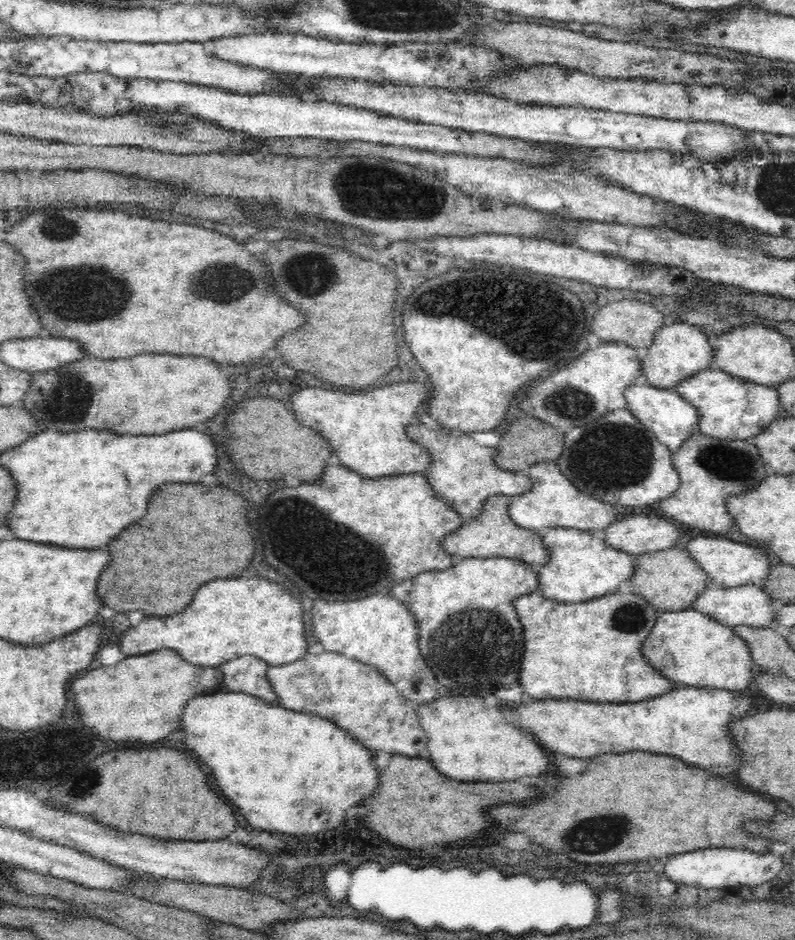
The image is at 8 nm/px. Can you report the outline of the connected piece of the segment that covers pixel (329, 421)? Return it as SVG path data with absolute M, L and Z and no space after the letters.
M394 382L368 390L366 394L304 388L290 400L296 420L320 432L344 466L366 478L374 478L425 473L429 464L428 451L410 439L407 427L417 420L414 412L426 400L426 394L428 390L420 382Z

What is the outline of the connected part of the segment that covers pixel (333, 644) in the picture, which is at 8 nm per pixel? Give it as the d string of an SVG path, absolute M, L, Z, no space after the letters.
M372 594L356 602L316 600L312 608L312 630L326 652L338 652L374 666L406 700L424 704L436 698L436 678L418 650L416 619L402 601L384 594Z

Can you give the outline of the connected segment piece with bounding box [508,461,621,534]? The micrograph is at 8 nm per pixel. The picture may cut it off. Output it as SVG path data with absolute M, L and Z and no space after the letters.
M553 461L532 464L527 469L529 488L524 494L509 498L509 517L520 528L541 532L549 527L571 528L600 534L613 519L620 518L620 508L605 504L592 495L582 493Z

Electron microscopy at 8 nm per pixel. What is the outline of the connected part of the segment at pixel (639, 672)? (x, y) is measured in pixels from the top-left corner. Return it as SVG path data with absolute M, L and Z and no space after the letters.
M621 589L612 594L604 594L598 598L586 600L586 602L558 602L544 598L540 592L534 590L532 593L520 594L518 598L514 598L512 605L514 605L518 618L522 622L522 628L524 628L524 632L522 632L524 634L524 656L520 662L520 686L526 696L532 696L532 698L584 698L590 702L640 702L644 699L654 698L656 694L664 694L665 691L676 687L673 682L660 678L660 673L653 669L644 660L644 655L640 653L641 643L644 642L644 638L650 634L650 630L656 624L658 612L650 603L633 592Z

